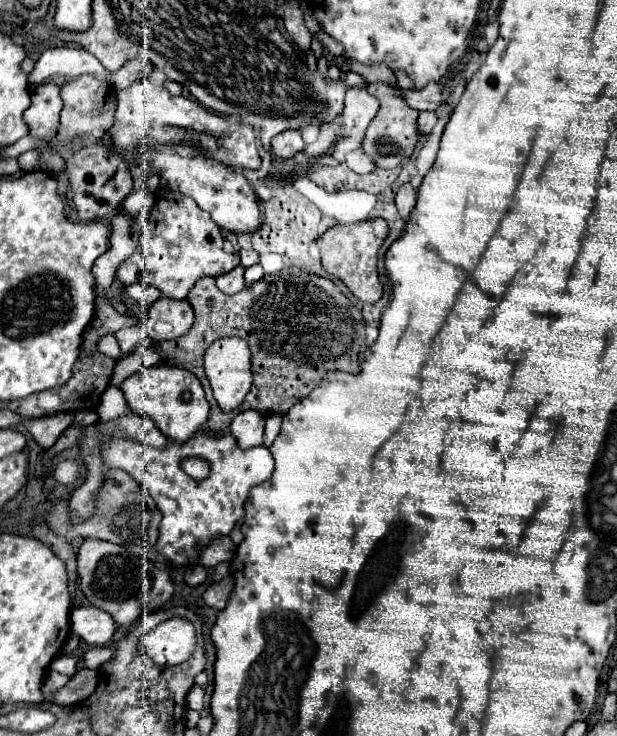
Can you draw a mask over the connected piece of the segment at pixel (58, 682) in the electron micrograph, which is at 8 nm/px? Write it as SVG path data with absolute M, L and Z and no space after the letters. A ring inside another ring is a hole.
M49 671L47 679L45 679L45 685L43 685L45 701L51 701L51 695L53 695L59 687L63 687L67 681L69 681L69 679L67 679L65 675L61 675L61 673L57 673L57 671Z

